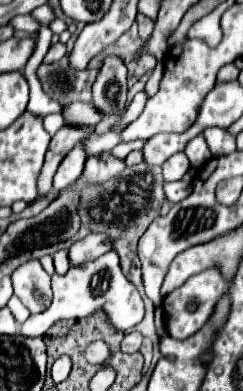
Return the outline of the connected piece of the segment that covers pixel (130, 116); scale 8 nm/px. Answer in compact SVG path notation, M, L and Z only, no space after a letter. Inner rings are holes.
M140 91L140 93L136 93L136 97L132 99L132 103L130 103L130 107L126 109L126 113L118 119L118 123L114 125L116 127L116 131L122 131L130 121L134 121L140 113L142 113L142 109L144 109L144 105L146 105L146 101L148 101L148 95L146 95L146 91Z

